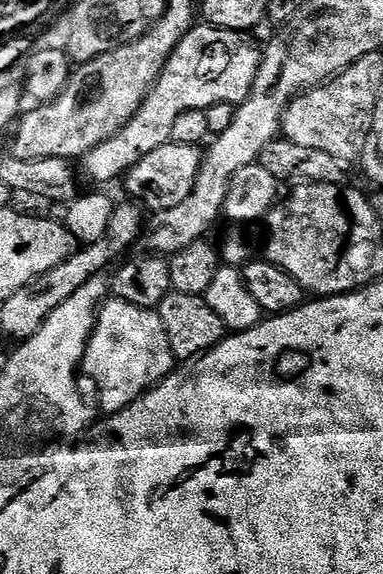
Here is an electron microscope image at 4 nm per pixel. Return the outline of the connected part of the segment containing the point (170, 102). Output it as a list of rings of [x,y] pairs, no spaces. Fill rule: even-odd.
[[[204,23],[191,28],[189,34],[177,42],[173,54],[131,121],[82,157],[81,164],[88,178],[96,180],[99,183],[96,185],[107,186],[103,184],[118,176],[119,179],[126,177],[141,158],[153,154],[153,150],[170,141],[173,122],[177,122],[177,114],[185,114],[185,110],[205,110],[218,104],[243,104],[251,93],[263,57],[260,45],[255,45],[253,37],[246,32],[212,28]]]

